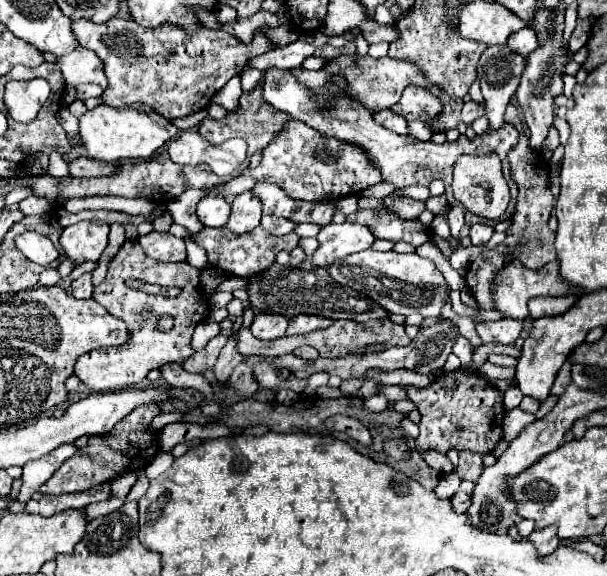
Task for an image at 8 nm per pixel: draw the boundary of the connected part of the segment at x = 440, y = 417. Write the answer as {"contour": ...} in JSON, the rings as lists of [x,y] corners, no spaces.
{"contour":[[[449,371],[435,377],[427,387],[403,387],[407,399],[411,399],[419,413],[419,437],[415,439],[417,451],[423,455],[427,451],[447,453],[449,449],[471,451],[471,453],[491,453],[503,439],[503,393],[493,387],[479,371]]]}

